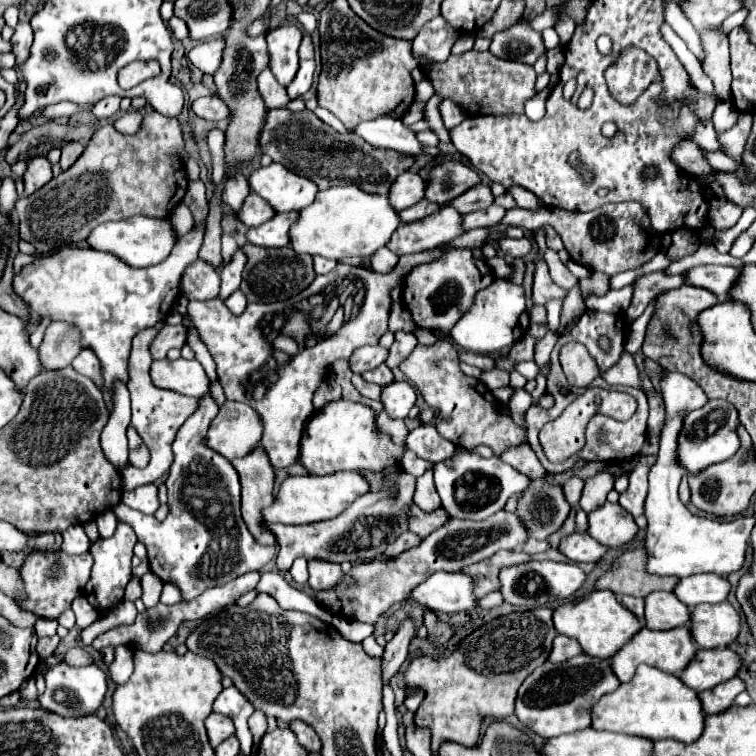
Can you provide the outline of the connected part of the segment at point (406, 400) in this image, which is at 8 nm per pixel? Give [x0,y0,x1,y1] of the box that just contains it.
[381,382,415,418]

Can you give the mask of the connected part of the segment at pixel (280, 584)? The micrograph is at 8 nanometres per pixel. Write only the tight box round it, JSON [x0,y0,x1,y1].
[255,572,331,622]

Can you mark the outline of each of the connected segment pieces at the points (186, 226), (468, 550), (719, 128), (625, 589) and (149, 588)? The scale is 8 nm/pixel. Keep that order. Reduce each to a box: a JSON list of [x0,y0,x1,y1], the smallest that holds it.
[[171,202,194,236],[315,512,527,624],[712,99,738,135],[597,548,677,596],[141,572,163,606]]

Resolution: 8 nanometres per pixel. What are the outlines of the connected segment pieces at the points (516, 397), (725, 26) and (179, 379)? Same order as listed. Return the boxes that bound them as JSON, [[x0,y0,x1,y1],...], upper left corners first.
[[509,388,533,426],[717,10,747,36],[149,360,209,396]]

